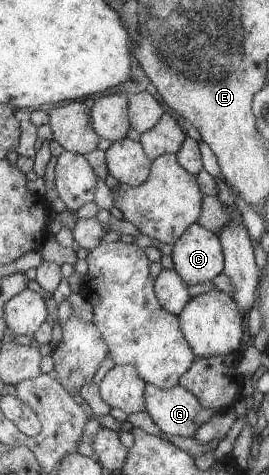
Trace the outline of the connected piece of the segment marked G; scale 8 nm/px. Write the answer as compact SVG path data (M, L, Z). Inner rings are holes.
M145 384L145 409L157 427L167 435L192 437L216 411L206 408L193 392L181 385L165 390Z

